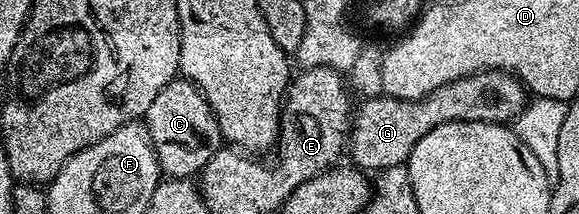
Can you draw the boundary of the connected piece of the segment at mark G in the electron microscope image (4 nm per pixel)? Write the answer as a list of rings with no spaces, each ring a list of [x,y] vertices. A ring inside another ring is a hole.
[[[488,70],[452,81],[439,91],[424,96],[421,101],[381,98],[363,98],[352,115],[348,147],[351,152],[354,150],[353,166],[366,173],[377,173],[384,167],[403,166],[412,149],[416,149],[416,141],[420,141],[424,133],[436,129],[436,125],[452,121],[506,125],[517,119],[528,104],[528,92],[515,76],[508,71]]]

